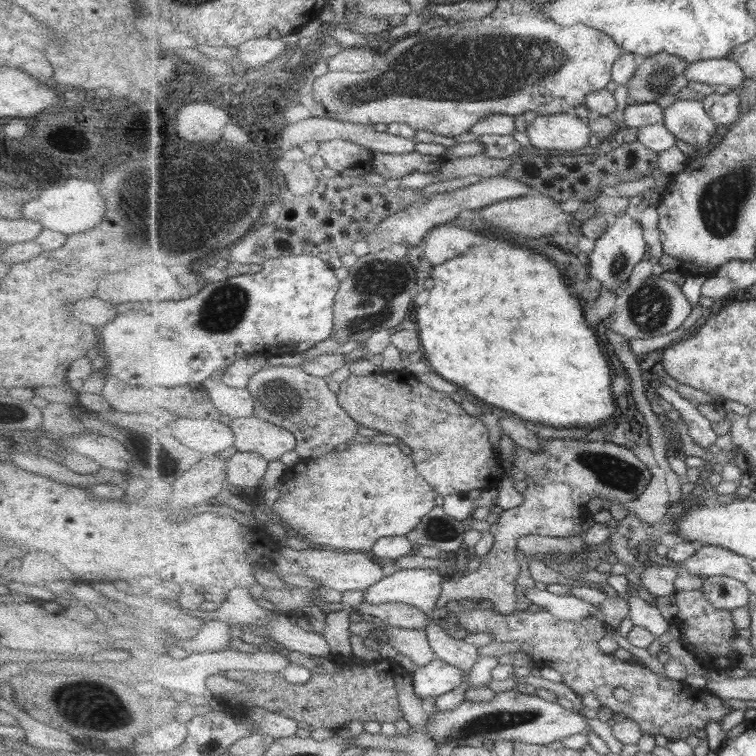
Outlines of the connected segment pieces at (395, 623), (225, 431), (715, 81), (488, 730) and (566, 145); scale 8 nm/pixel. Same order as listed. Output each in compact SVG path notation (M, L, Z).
M363 601L353 610L359 614L376 616L387 627L426 631L427 626L432 623L431 618L424 612L421 612L416 606L411 606L403 602L369 604Z
M178 418L171 426L167 426L167 432L169 430L173 430L173 435L179 442L201 450L204 455L217 455L235 444L232 428L221 421Z
M727 57L689 63L686 75L691 82L701 82L705 90L714 86L728 86L733 91L745 82L746 77L744 70Z
M517 689L497 693L490 701L475 702L465 699L457 708L429 714L426 732L438 746L481 747L485 740L520 740L527 744L548 745L565 740L575 734L587 734L590 730L587 717L582 712L563 708L561 704L549 702L537 695L523 694Z
M575 114L538 115L527 123L530 145L540 149L579 150L589 146L590 128Z

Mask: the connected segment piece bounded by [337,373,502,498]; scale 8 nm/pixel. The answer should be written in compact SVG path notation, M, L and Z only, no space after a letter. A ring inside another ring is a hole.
M383 373L350 375L340 384L337 394L341 408L359 425L401 438L413 448L417 470L425 476L425 481L429 480L439 497L484 490L499 480L502 462L499 462L498 452L493 454L489 428L480 417L469 416L449 394L437 392L405 375Z

